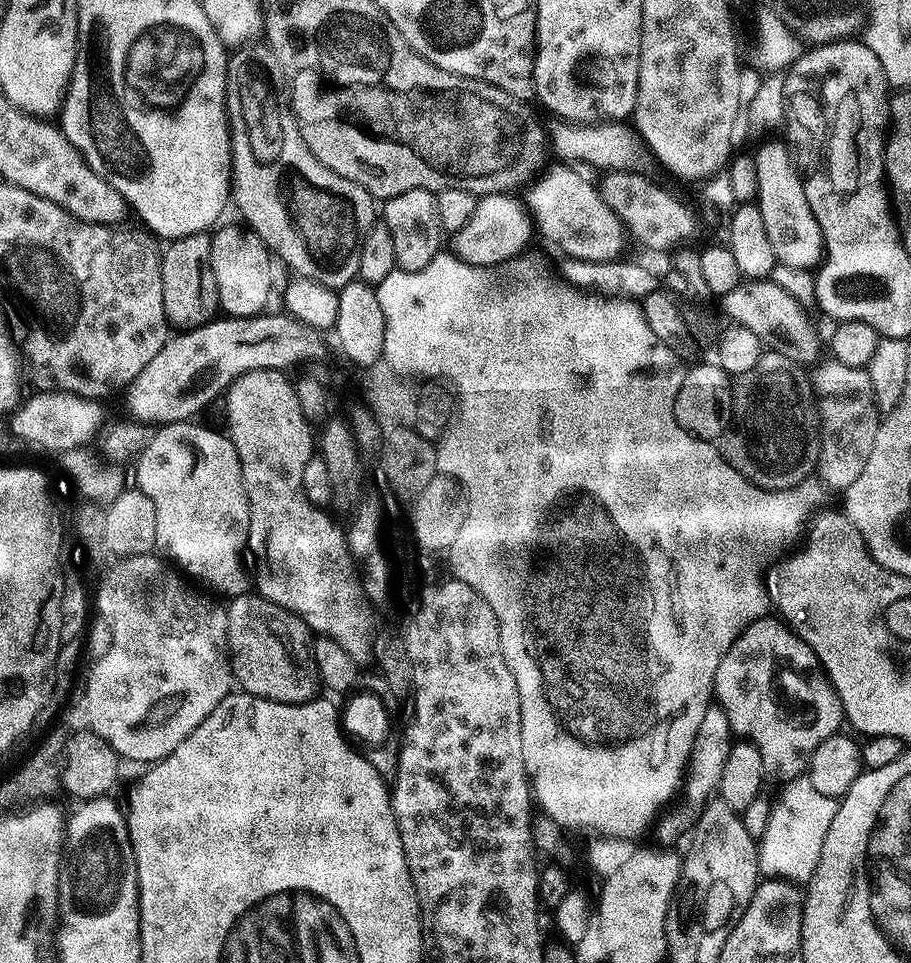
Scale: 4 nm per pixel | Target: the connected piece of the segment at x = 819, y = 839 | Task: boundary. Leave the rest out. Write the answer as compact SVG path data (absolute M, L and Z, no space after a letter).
M801 774L783 785L780 797L768 812L764 833L758 836L760 875L764 878L791 880L797 885L807 885L816 873L818 858L822 854L822 842L826 842L826 830L834 822L838 803L837 797L822 794Z

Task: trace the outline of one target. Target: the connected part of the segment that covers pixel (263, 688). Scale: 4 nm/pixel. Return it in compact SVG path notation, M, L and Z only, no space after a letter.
M259 594L234 596L227 601L228 613L228 655L232 662L235 683L243 691L258 698L266 698L283 704L305 704L317 695L318 677L316 663L312 660L310 629L301 616L288 612L282 606L265 600Z

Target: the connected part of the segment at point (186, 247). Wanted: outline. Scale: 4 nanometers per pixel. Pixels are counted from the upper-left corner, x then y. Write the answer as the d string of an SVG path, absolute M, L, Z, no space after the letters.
M195 232L171 241L160 257L162 270L162 302L168 315L169 325L180 330L198 328L217 315L221 300L214 282L212 269L213 237L208 232Z

